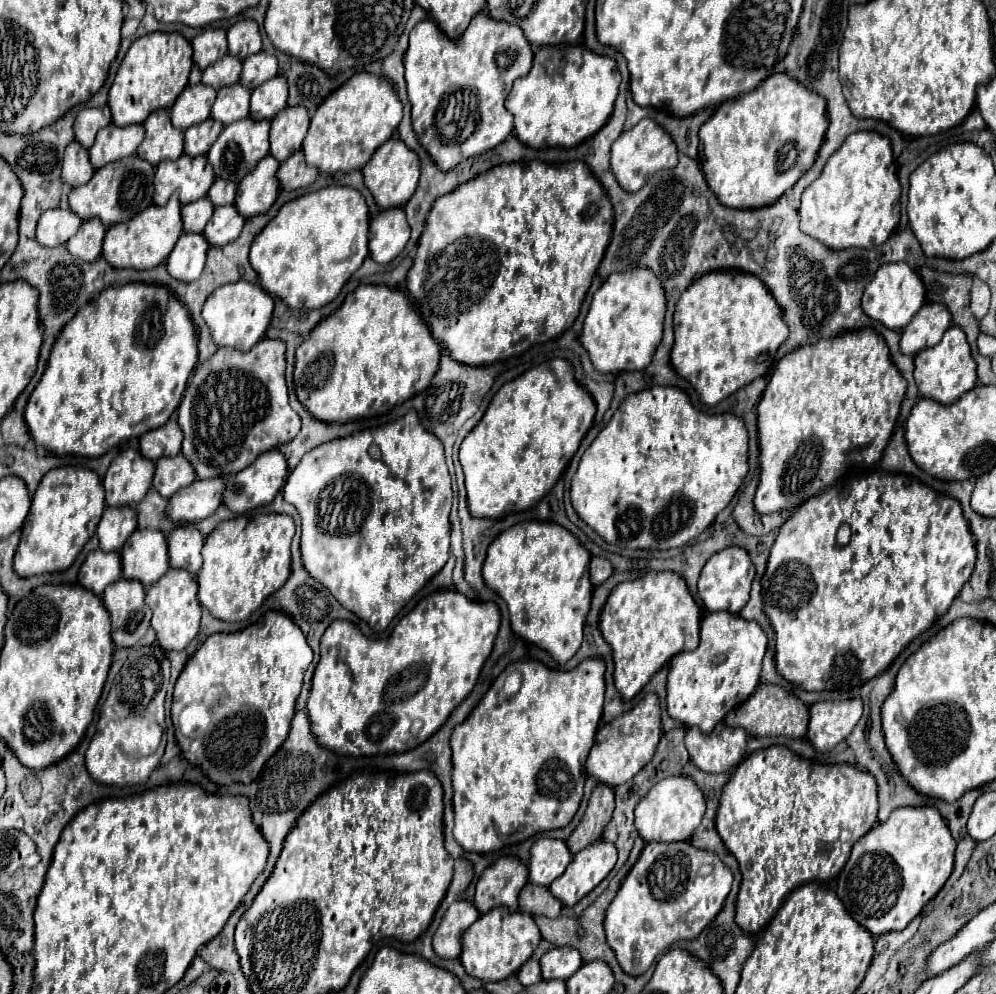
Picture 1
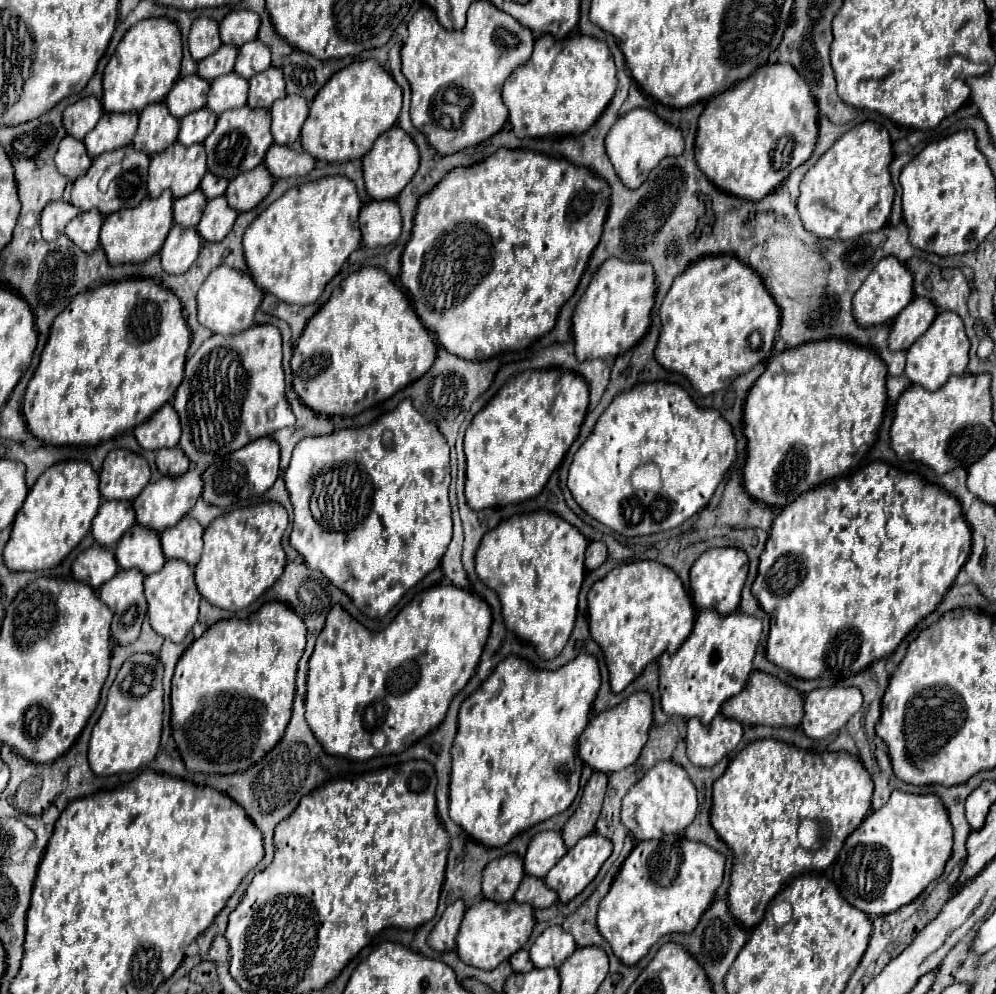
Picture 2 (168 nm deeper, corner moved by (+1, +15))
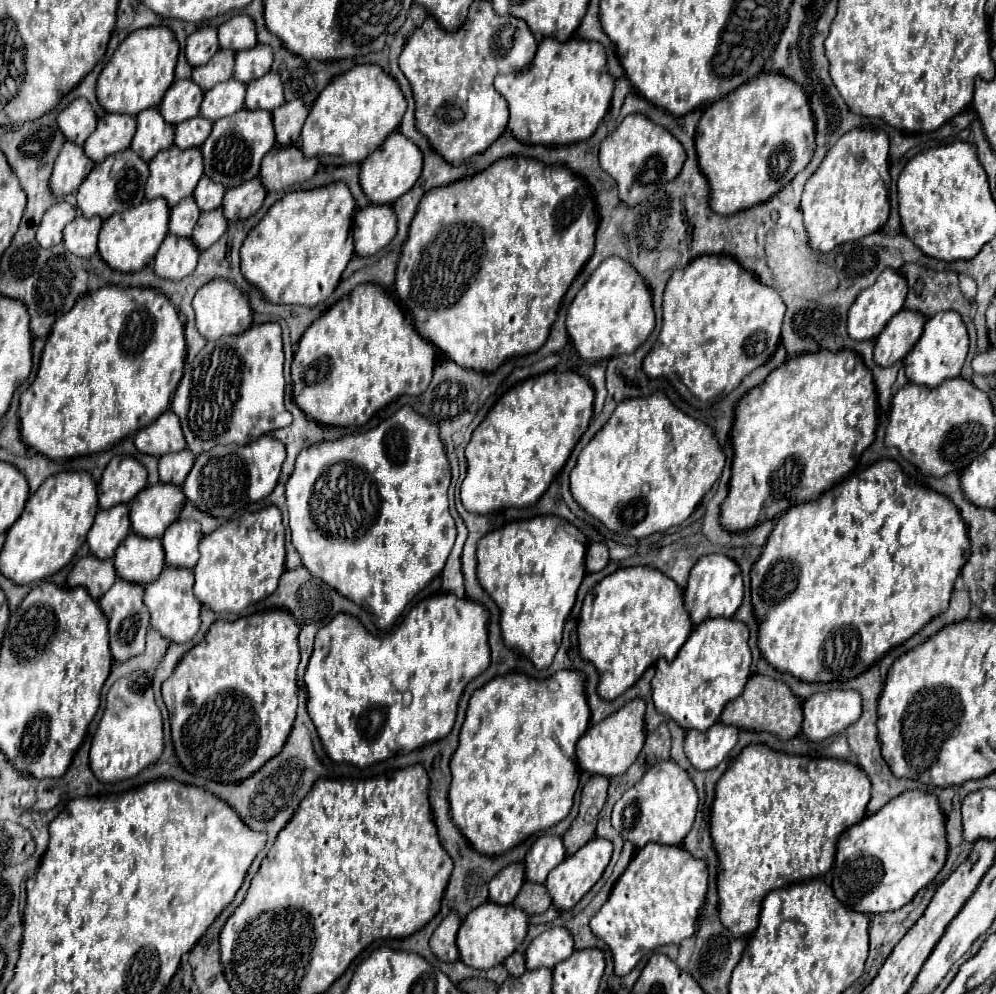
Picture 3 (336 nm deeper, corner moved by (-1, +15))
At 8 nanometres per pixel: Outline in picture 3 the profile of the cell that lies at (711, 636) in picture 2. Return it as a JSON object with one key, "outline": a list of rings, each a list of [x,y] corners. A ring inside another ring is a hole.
{"outline":[[[731,618],[731,620],[703,620],[703,624],[695,626],[695,630],[691,632],[691,636],[687,638],[687,642],[683,644],[683,648],[679,650],[677,658],[673,662],[667,662],[665,658],[661,658],[657,662],[657,672],[655,678],[651,680],[651,688],[653,688],[653,702],[657,712],[671,716],[681,728],[685,730],[701,730],[705,732],[707,728],[711,728],[711,724],[715,724],[725,708],[727,702],[735,700],[737,696],[741,696],[749,672],[751,672],[751,650],[749,650],[749,628],[747,624]]]}

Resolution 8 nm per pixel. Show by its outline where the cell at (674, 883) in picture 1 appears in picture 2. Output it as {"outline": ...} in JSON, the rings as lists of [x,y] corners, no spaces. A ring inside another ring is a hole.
{"outline":[[[685,836],[639,842],[599,904],[599,934],[611,944],[621,964],[637,964],[663,936],[693,932],[723,880],[723,868],[725,856],[705,844],[685,840]]]}

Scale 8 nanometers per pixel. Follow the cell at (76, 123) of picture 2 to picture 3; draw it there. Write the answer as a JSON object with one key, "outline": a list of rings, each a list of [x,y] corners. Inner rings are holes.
{"outline":[[[75,98],[59,116],[57,116],[57,126],[65,134],[69,142],[75,142],[79,146],[85,144],[91,132],[97,128],[97,116],[91,104],[83,98]]]}

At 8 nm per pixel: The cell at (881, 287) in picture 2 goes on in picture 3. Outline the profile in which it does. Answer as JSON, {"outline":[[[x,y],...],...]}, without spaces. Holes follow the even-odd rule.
{"outline":[[[887,268],[887,272],[883,272],[883,276],[879,276],[879,280],[863,290],[857,300],[853,302],[851,310],[849,310],[849,320],[847,320],[847,330],[849,336],[853,340],[873,340],[881,334],[881,330],[887,326],[887,322],[903,308],[903,300],[907,298],[907,282],[903,280],[903,276],[899,276],[897,270]]]}

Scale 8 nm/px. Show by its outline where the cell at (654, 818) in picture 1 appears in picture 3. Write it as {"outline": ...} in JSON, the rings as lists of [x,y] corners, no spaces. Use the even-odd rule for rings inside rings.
{"outline":[[[667,760],[651,766],[645,776],[623,794],[623,798],[613,806],[611,822],[623,840],[629,840],[637,848],[643,848],[647,842],[679,846],[693,826],[697,806],[699,796],[695,784],[683,768],[673,760]]]}

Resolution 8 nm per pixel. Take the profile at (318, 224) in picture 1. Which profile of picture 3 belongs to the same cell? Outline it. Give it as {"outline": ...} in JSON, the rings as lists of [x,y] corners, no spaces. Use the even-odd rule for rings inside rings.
{"outline":[[[345,182],[287,192],[267,210],[243,242],[241,272],[245,280],[257,286],[269,302],[301,306],[325,302],[353,256],[353,214],[355,198]]]}

